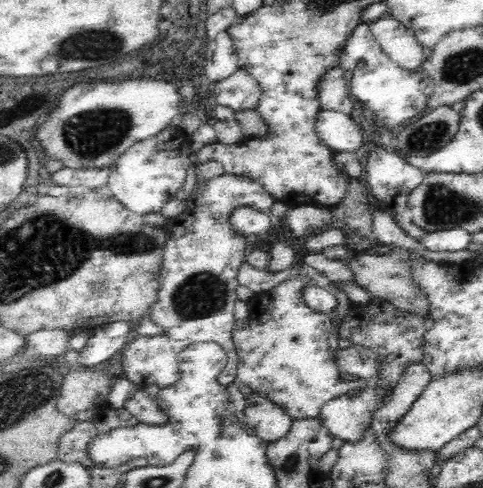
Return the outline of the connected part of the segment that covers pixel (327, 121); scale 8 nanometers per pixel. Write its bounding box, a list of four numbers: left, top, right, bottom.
[315,109,364,152]

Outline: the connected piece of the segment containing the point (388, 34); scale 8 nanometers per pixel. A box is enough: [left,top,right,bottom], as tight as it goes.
[368,15,427,71]

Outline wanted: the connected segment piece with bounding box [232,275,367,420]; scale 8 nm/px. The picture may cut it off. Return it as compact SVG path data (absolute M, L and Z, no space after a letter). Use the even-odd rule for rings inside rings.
M298 275L286 279L269 291L257 293L250 304L248 323L240 329L234 329L232 339L238 353L237 376L234 383L238 387L249 387L252 393L266 396L282 406L293 420L301 417L319 417L321 409L336 398L348 394L356 394L364 390L367 382L346 380L340 371L334 356L330 352L328 336L332 332L334 315L322 314L308 307L304 300L304 288L312 286L314 281L309 277Z

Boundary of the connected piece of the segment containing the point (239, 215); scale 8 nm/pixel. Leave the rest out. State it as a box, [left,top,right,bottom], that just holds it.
[229,207,273,237]

